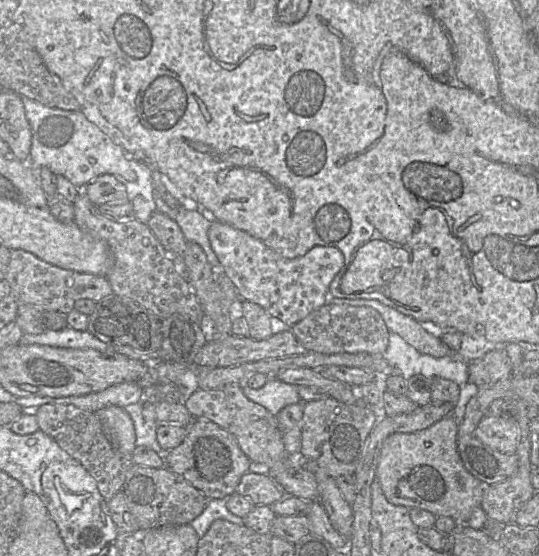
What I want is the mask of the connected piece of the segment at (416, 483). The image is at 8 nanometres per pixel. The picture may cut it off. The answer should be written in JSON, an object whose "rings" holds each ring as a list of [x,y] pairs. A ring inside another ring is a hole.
{"rings":[[[447,415],[431,426],[412,433],[393,433],[381,448],[376,477],[387,501],[407,508],[420,508],[466,524],[476,515],[488,486],[464,467],[458,453],[459,423]]]}

